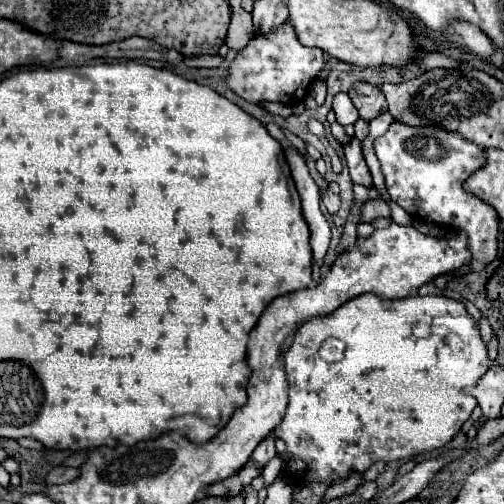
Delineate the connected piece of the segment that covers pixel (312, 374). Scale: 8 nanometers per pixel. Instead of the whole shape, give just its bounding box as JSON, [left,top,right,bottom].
[273,294,491,484]

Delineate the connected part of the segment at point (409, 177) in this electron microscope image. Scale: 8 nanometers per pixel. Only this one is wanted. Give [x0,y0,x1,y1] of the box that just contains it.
[375,122,499,264]

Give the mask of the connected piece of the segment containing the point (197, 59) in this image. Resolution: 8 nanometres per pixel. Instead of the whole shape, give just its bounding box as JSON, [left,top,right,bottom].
[183,56,223,68]

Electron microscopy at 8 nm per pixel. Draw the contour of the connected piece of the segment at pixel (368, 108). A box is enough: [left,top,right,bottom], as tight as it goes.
[347,82,385,122]

